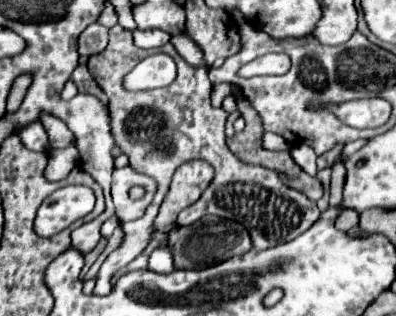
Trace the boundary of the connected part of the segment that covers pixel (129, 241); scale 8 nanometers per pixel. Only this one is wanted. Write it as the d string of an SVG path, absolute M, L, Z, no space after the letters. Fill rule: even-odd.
M120 24L110 28L110 42L106 50L90 56L88 68L98 82L98 86L108 94L110 98L110 124L116 138L116 146L130 158L130 166L138 168L138 172L144 172L158 180L160 188L148 208L148 212L136 220L136 222L124 222L124 240L122 244L104 260L98 282L94 288L94 294L108 294L112 284L110 278L114 272L124 268L128 262L132 262L136 256L144 252L148 246L152 234L154 234L154 218L160 210L160 204L170 188L172 176L180 162L188 162L194 158L208 160L216 168L216 180L206 188L206 192L200 196L196 204L182 210L178 214L180 226L190 226L196 220L200 220L206 214L216 214L220 218L230 218L240 224L244 224L252 236L256 250L266 250L276 244L294 240L302 232L306 232L318 218L320 210L316 202L308 200L308 196L300 190L294 190L286 186L280 178L280 174L266 166L246 164L236 154L230 152L224 140L224 124L228 114L224 110L216 110L210 104L210 92L212 84L208 80L208 66L206 68L192 68L186 64L186 60L176 52L172 44L164 44L160 48L138 48L132 42L132 32L124 30ZM156 52L166 52L176 60L178 76L170 86L148 90L148 92L128 92L122 86L122 78L146 56ZM210 194L220 194L220 198L226 200L210 200Z

